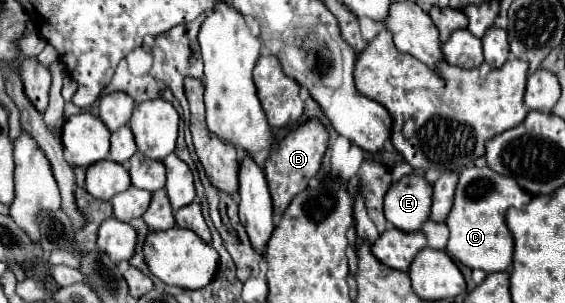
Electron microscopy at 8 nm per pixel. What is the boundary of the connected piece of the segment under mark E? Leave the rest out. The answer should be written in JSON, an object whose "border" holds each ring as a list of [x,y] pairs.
{"border":[[[401,177],[385,195],[385,219],[405,233],[419,231],[429,221],[431,193],[433,187],[423,177]]]}

